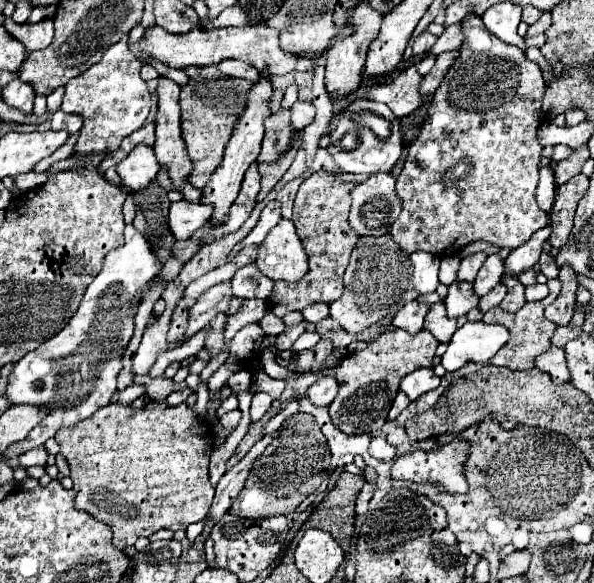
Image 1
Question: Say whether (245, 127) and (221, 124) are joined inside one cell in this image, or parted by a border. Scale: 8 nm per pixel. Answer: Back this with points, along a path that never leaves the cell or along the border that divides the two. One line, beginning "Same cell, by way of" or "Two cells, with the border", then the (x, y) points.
Two cells, with the border (202, 189), (210, 180), (218, 165), (223, 161), (225, 148), (232, 136), (233, 128), (240, 113), (245, 109), (247, 94), (253, 82)

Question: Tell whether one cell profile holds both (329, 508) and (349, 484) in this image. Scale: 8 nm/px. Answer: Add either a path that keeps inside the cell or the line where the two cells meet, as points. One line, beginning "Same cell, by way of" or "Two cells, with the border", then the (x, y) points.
Same cell, by way of (337, 495)

